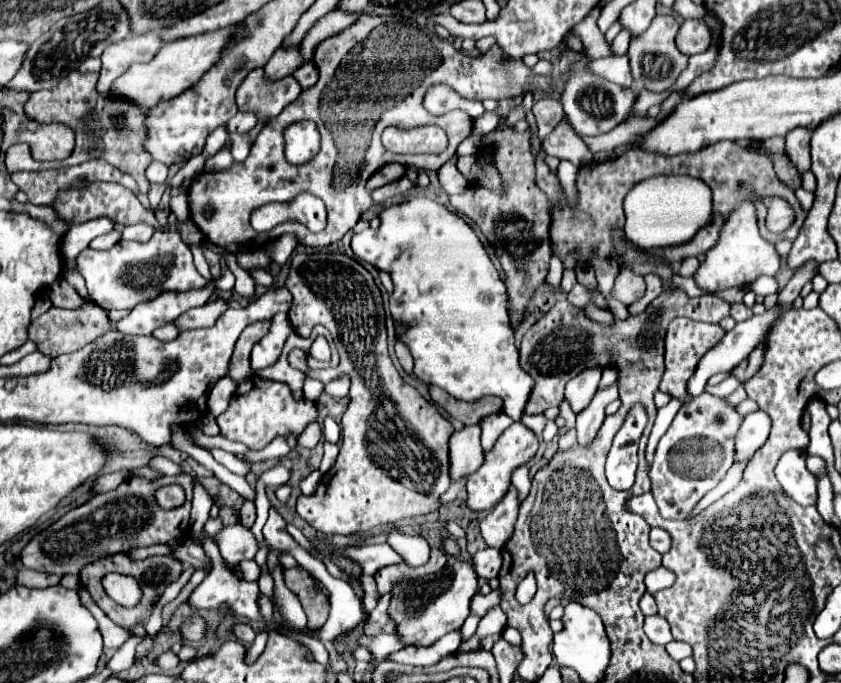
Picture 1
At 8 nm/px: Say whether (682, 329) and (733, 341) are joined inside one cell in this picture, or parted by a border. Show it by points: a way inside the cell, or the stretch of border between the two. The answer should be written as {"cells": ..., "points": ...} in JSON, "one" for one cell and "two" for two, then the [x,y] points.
{"cells":"two","points":[[693,397],[688,392],[688,382],[694,375],[702,356],[712,346],[715,346],[724,337],[725,333]]}

